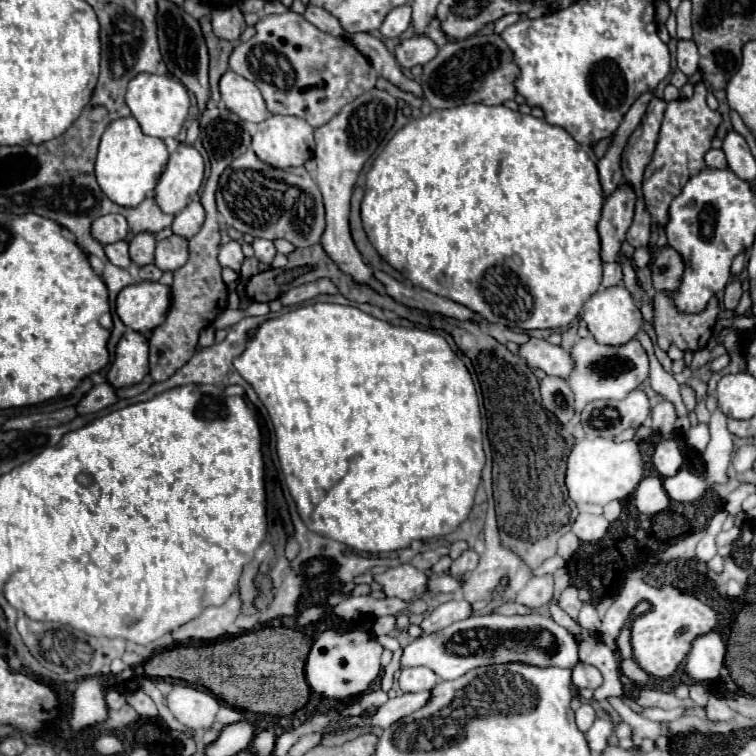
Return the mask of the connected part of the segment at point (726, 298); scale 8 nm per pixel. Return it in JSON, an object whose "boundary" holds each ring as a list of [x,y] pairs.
{"boundary":[[[731,279],[731,281],[727,283],[725,295],[723,295],[723,305],[725,305],[725,309],[735,309],[737,303],[739,303],[739,299],[741,299],[741,293],[743,293],[741,281],[739,281],[739,279]]]}

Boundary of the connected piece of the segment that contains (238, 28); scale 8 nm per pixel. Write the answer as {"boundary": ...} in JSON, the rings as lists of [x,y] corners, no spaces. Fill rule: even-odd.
{"boundary":[[[229,5],[229,7],[219,7],[219,9],[213,9],[213,31],[219,39],[225,39],[225,41],[239,41],[241,33],[245,31],[245,19],[243,19],[243,13],[239,11],[237,5]]]}

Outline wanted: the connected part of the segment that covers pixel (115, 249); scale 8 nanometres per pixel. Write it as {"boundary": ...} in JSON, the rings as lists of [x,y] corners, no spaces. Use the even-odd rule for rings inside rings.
{"boundary":[[[117,241],[117,243],[111,243],[111,245],[105,245],[105,253],[107,253],[109,261],[113,265],[117,265],[117,267],[127,269],[131,265],[131,257],[129,257],[129,249],[127,249],[125,241]]]}

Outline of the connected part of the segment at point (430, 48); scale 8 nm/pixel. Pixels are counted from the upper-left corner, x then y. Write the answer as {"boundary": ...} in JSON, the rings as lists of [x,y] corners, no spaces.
{"boundary":[[[421,35],[421,37],[411,37],[399,43],[395,49],[395,57],[401,67],[411,69],[413,65],[429,63],[437,55],[437,51],[439,47],[433,43],[433,39],[429,39],[427,35]]]}

